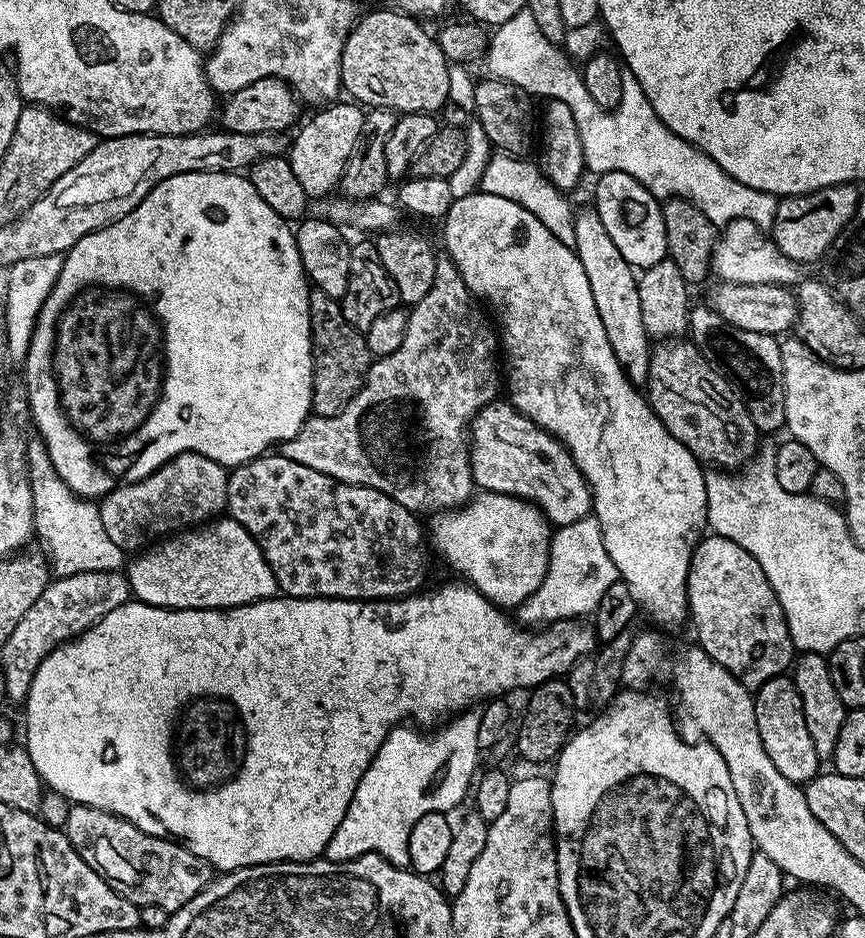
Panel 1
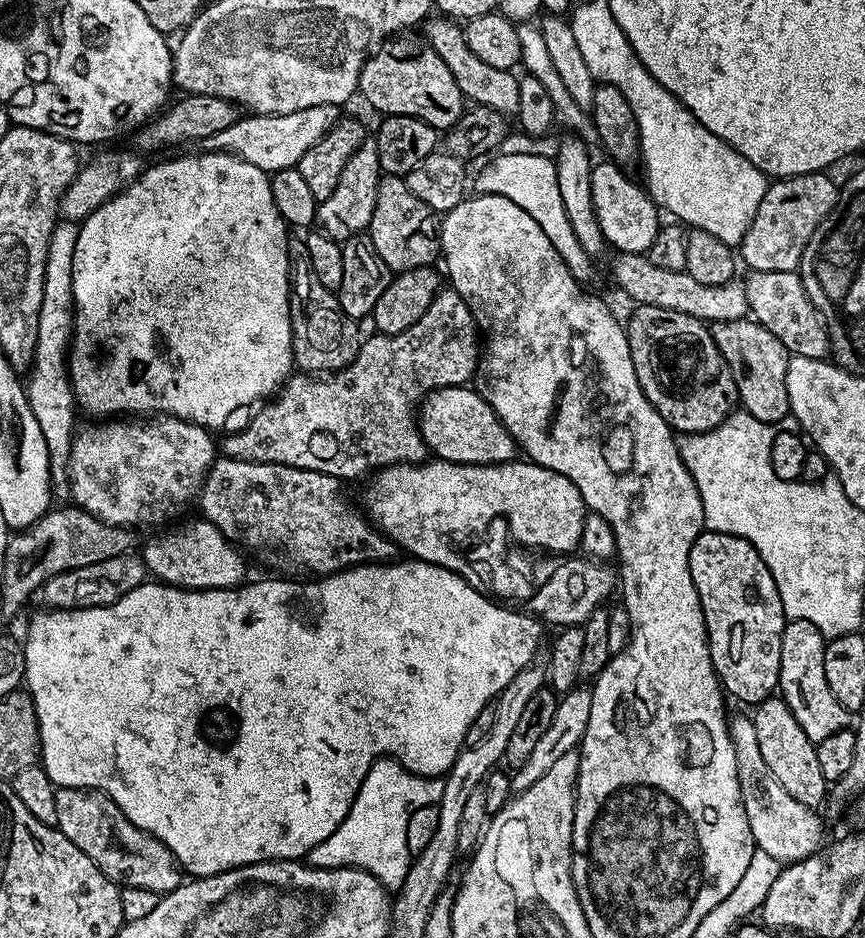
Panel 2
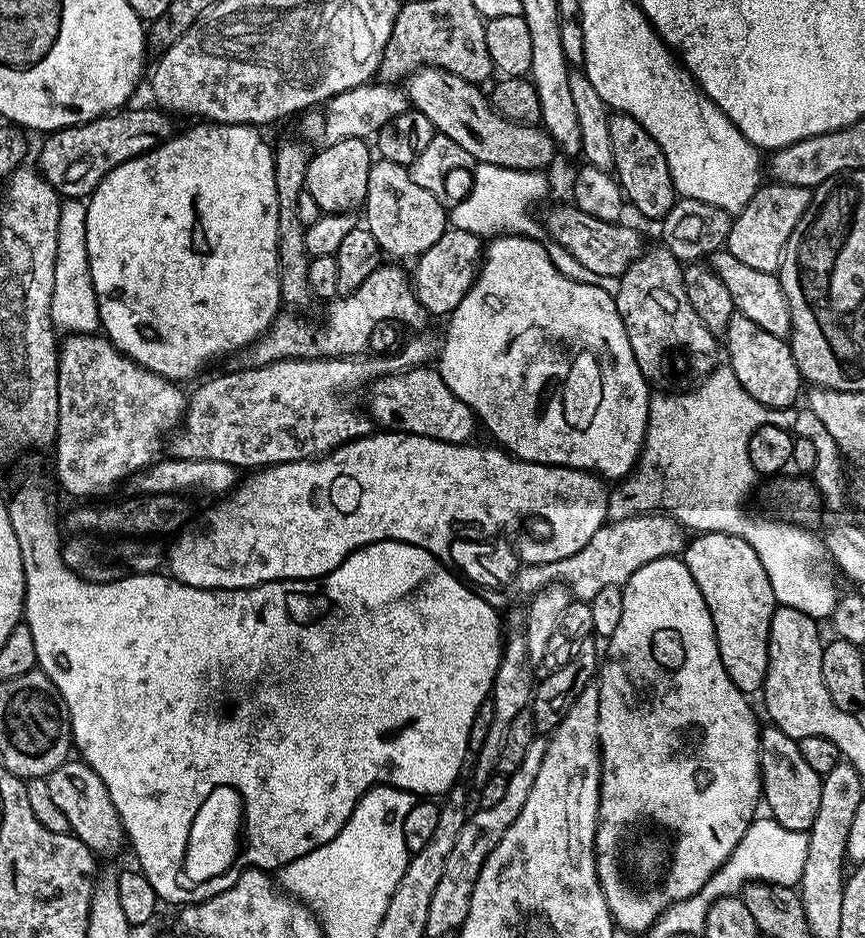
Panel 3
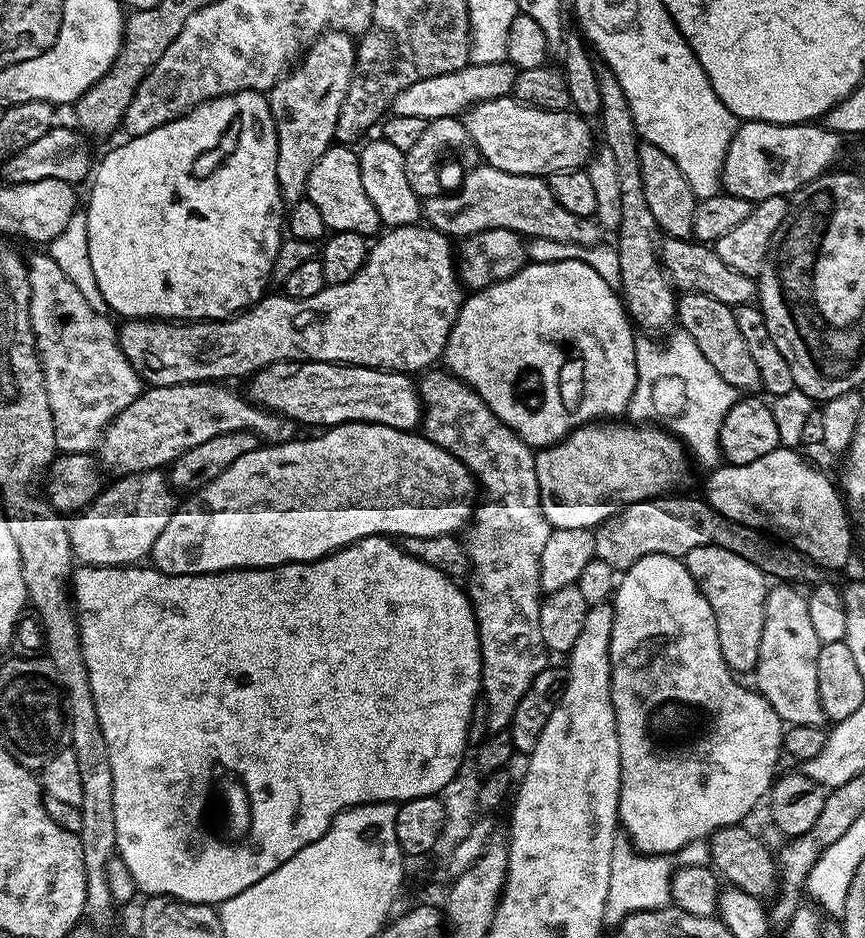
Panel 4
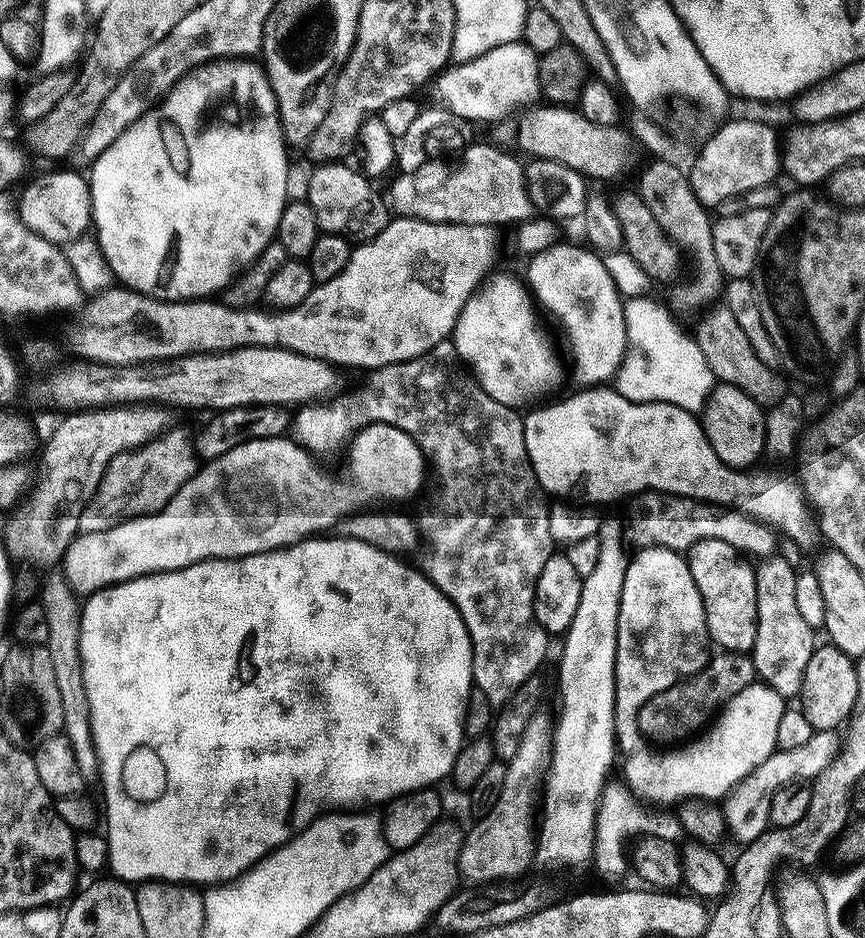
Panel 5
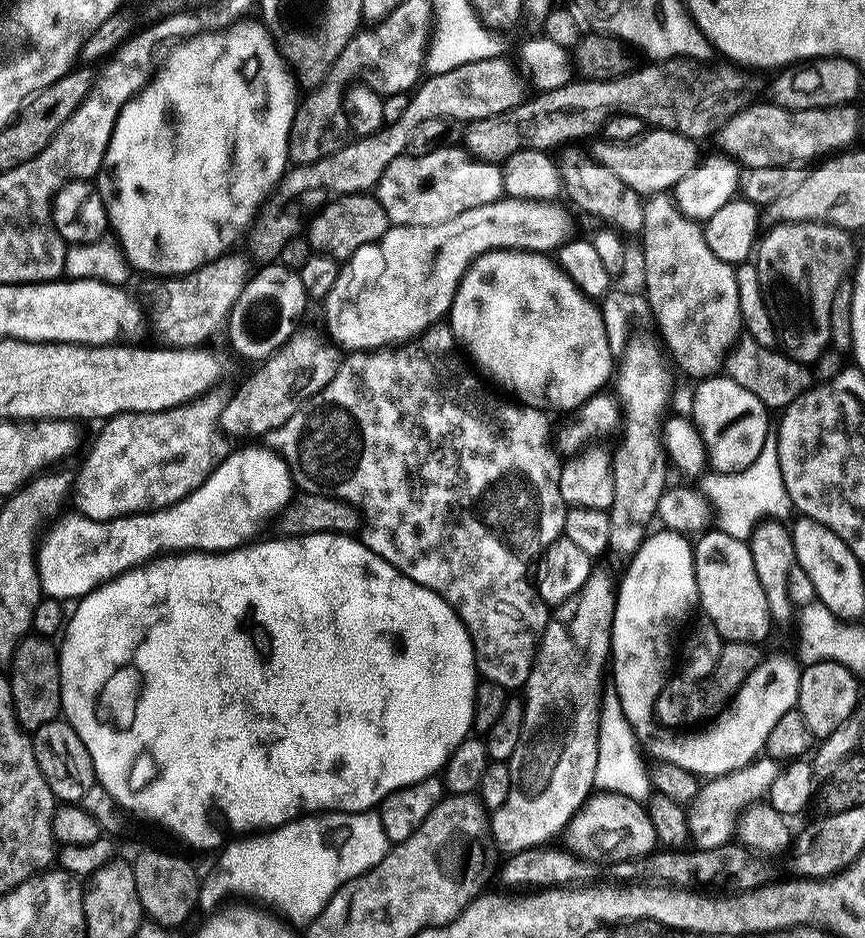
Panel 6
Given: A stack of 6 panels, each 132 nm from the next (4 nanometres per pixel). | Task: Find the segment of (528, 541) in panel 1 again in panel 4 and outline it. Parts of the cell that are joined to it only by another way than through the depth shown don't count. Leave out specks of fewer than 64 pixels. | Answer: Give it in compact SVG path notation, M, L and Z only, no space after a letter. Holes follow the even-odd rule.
M589 422L582 428L575 428L567 438L552 447L536 452L540 505L553 529L595 529L603 520L609 520L627 504L671 493L679 489L676 487L683 482L689 457L686 455L685 445L671 432L660 426L615 428L612 424L615 423ZM333 424L321 432L324 433L317 440L293 438L285 444L268 444L255 448L250 454L242 454L238 462L226 466L226 470L222 470L218 478L195 489L185 499L189 500L185 504L183 501L172 513L166 530L162 530L162 534L158 534L158 538L152 543L150 560L156 571L165 572L168 576L205 576L211 572L229 572L232 568L277 568L283 564L308 564L367 536L450 536L459 533L459 528L463 529L471 521L474 501L478 496L478 485L472 478L472 472L462 461L454 458L454 454L442 450L442 446L430 442L423 434L391 428L385 424Z

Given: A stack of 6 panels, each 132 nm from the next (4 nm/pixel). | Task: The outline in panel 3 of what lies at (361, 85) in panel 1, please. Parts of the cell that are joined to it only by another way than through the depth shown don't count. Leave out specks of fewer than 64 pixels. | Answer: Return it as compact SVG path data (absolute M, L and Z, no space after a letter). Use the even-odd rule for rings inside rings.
M419 68L406 81L409 105L430 118L433 129L446 138L454 138L462 150L467 150L477 164L510 167L514 170L534 171L547 169L547 164L558 149L551 135L543 127L515 124L498 115L489 97L480 93L475 84L466 82L441 68Z

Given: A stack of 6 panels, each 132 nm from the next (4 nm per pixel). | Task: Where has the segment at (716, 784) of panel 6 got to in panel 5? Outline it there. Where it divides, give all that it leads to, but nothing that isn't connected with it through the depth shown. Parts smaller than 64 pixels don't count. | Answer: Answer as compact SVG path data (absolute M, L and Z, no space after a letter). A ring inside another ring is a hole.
M813 731L810 742L805 742L794 750L777 750L762 762L762 766L755 768L751 774L740 781L731 792L728 793L722 804L724 822L727 835L733 836L740 846L748 845L758 839L770 828L770 802L778 790L782 790L787 784L797 782L811 782L816 779L825 766L832 761L838 747L838 736L835 731Z

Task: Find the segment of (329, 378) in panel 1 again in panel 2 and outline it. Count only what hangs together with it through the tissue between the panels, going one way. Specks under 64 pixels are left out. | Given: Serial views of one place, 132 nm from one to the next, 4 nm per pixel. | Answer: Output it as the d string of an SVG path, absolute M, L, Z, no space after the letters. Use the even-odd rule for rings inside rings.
M303 239L288 242L288 270L292 277L290 296L290 322L292 323L292 359L295 367L304 374L331 374L342 372L358 354L362 343L361 325L351 320L342 310L340 297L322 282L310 266L310 250Z

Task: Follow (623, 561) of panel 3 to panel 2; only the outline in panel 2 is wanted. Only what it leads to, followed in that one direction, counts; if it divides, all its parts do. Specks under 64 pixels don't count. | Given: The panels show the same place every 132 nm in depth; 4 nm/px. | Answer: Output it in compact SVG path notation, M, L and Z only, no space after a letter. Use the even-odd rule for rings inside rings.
M576 558L557 563L556 567L541 579L545 580L541 582L540 589L526 605L527 611L545 625L582 626L586 618L590 618L590 614L594 614L594 610L605 603L604 599L611 594L612 587L617 587L618 576L611 563L591 558L572 559Z

